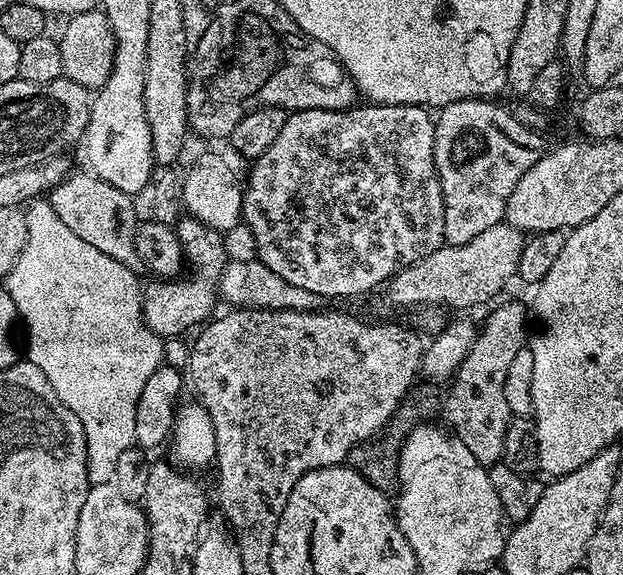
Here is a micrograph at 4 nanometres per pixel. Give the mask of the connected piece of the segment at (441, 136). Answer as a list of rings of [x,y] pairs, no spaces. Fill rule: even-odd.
[[[492,99],[455,101],[443,106],[435,118],[434,163],[444,200],[444,240],[449,245],[470,243],[474,235],[505,220],[510,195],[545,148],[540,135],[529,135],[515,115],[496,103]]]

